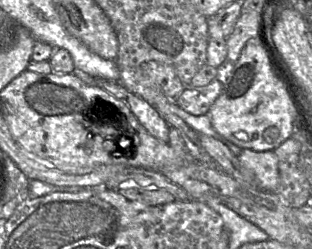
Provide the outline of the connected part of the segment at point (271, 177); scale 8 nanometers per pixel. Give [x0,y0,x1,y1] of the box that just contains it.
[238,149,279,192]

